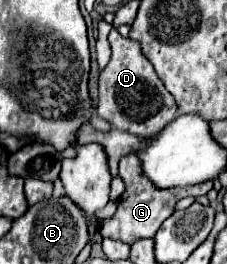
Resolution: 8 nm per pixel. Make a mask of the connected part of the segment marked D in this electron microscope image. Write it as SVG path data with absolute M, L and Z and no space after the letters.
M112 28L110 46L112 46L112 58L110 64L100 74L100 82L98 82L100 94L98 94L96 112L100 118L108 120L116 130L124 130L140 138L150 138L176 118L178 106L174 102L174 96L166 90L162 80L156 76L150 60L146 60L138 42L130 38L122 38L118 30Z

